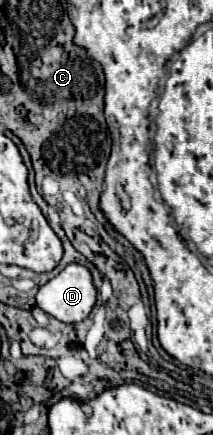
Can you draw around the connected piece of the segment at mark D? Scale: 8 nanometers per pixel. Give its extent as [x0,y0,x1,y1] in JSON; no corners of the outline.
[37,264,97,324]

